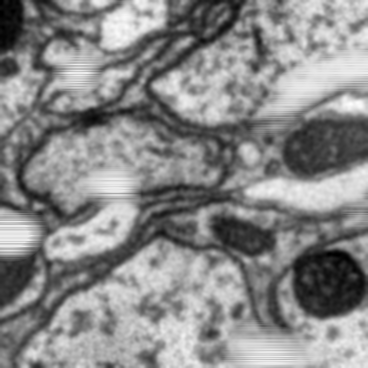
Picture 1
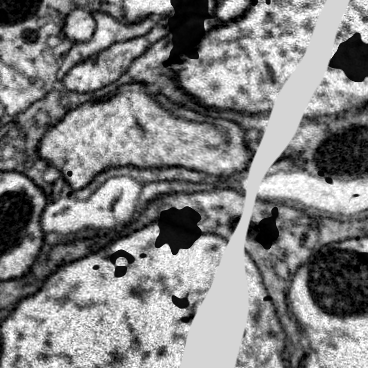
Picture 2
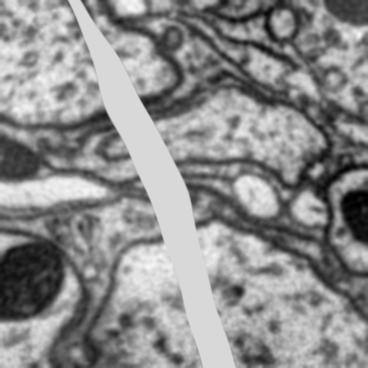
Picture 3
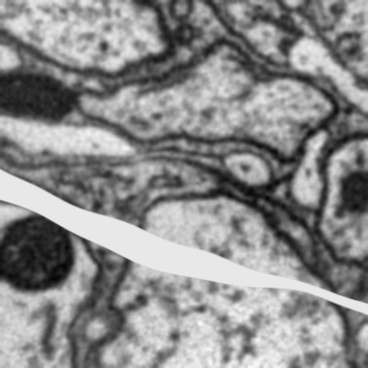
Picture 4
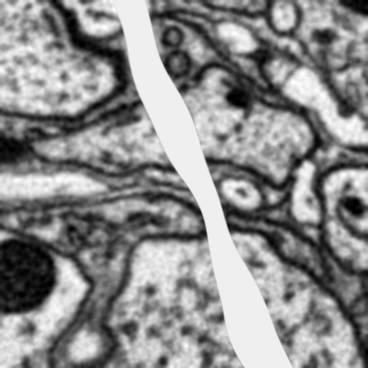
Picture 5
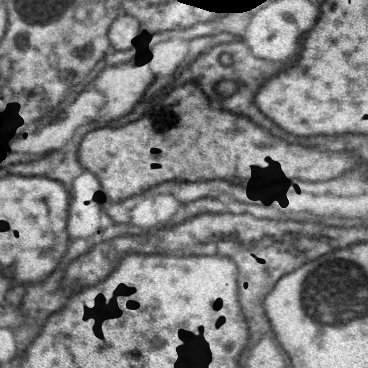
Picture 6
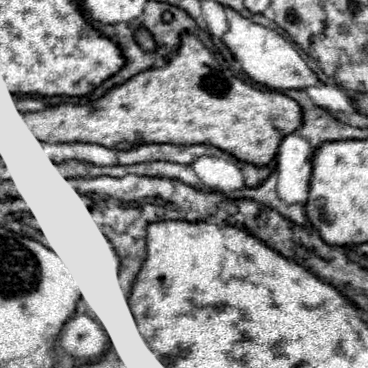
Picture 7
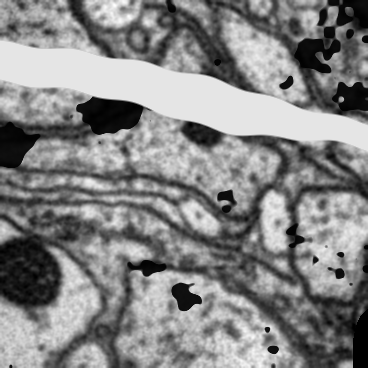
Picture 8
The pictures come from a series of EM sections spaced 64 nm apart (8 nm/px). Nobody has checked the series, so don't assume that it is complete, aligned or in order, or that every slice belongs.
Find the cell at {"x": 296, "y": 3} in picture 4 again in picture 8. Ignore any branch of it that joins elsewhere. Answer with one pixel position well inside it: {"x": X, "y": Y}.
{"x": 260, "y": 2}

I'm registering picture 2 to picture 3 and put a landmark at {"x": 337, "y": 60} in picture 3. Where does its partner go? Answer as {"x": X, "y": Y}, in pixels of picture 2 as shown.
{"x": 31, "y": 60}

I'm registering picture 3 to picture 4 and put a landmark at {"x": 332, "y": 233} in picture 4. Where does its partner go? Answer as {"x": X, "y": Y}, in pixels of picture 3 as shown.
{"x": 345, "y": 244}

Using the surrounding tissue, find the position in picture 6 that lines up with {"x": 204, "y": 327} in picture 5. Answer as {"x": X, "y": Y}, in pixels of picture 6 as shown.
{"x": 148, "y": 338}

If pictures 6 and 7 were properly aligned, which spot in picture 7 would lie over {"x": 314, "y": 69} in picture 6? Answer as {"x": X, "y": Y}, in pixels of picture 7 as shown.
{"x": 70, "y": 29}

